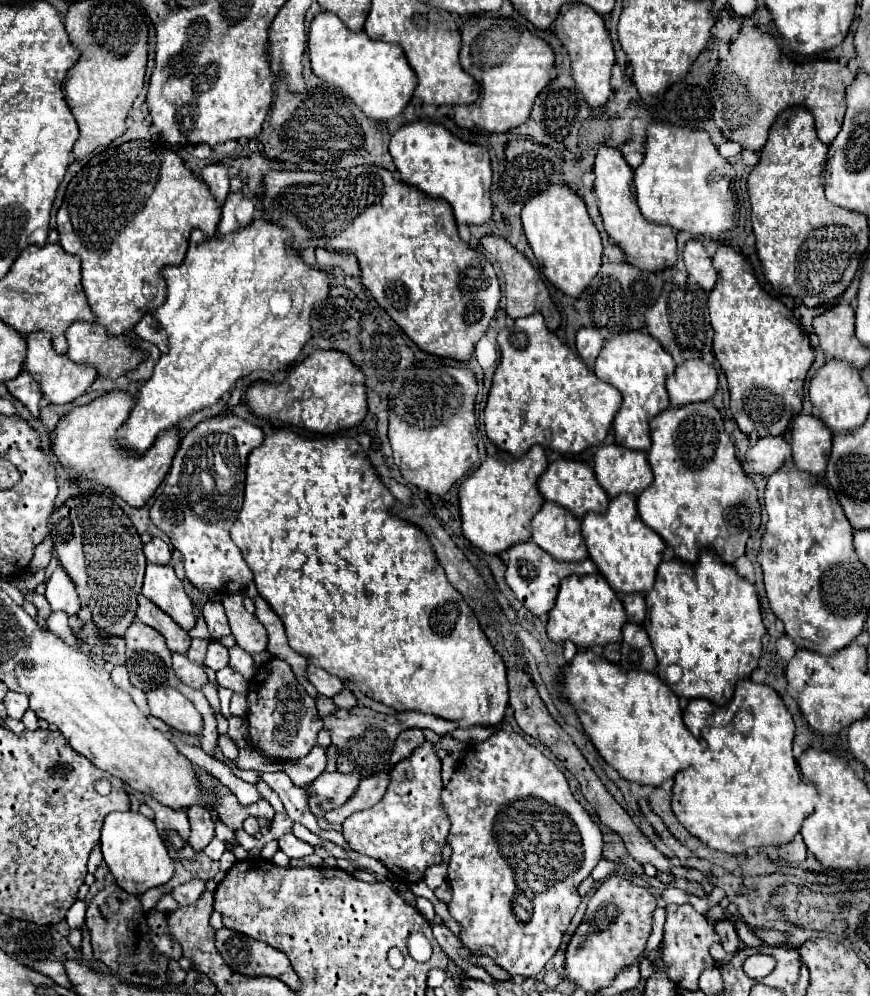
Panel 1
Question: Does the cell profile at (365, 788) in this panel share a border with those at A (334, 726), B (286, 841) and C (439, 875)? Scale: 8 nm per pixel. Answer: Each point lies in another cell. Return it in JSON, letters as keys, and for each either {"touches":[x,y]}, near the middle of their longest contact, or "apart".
{"A":{"touches":[375,775]},"B":"apart","C":"apart"}

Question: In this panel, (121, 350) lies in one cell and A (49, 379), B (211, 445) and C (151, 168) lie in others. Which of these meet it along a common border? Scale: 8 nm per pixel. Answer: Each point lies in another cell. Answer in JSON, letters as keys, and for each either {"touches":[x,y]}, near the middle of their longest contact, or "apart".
{"A":{"touches":[82,364]},"B":"apart","C":{"touches":[106,332]}}

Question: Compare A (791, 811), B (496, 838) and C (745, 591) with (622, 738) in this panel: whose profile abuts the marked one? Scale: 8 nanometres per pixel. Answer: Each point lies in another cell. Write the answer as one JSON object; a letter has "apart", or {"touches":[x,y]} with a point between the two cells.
{"A":{"touches":[698,741]},"B":"apart","C":{"touches":[673,691]}}

